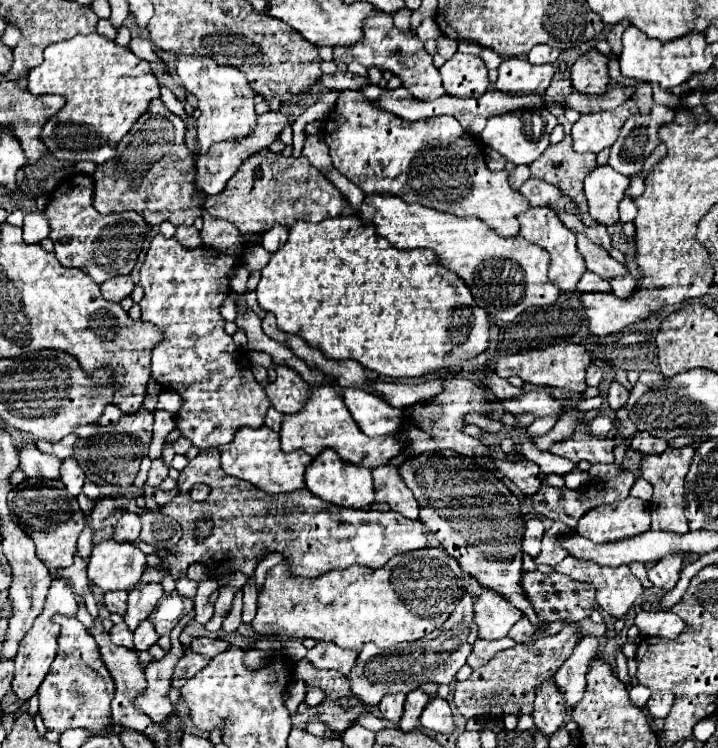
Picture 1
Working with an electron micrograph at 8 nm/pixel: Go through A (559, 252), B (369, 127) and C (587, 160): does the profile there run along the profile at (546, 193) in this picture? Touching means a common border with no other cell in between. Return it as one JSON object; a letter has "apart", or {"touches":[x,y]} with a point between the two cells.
{"A":{"touches":[542,206]},"B":{"touches":[524,199]},"C":{"touches":[559,191]}}

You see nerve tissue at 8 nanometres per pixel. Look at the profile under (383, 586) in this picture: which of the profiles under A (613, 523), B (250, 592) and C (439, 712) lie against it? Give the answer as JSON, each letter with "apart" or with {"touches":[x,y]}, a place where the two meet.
{"A":"apart","B":{"touches":[257,608]},"C":"apart"}

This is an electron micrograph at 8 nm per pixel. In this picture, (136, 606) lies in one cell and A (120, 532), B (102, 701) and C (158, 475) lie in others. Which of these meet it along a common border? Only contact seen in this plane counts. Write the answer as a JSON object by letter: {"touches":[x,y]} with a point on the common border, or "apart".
{"A":"apart","B":"apart","C":"apart"}

